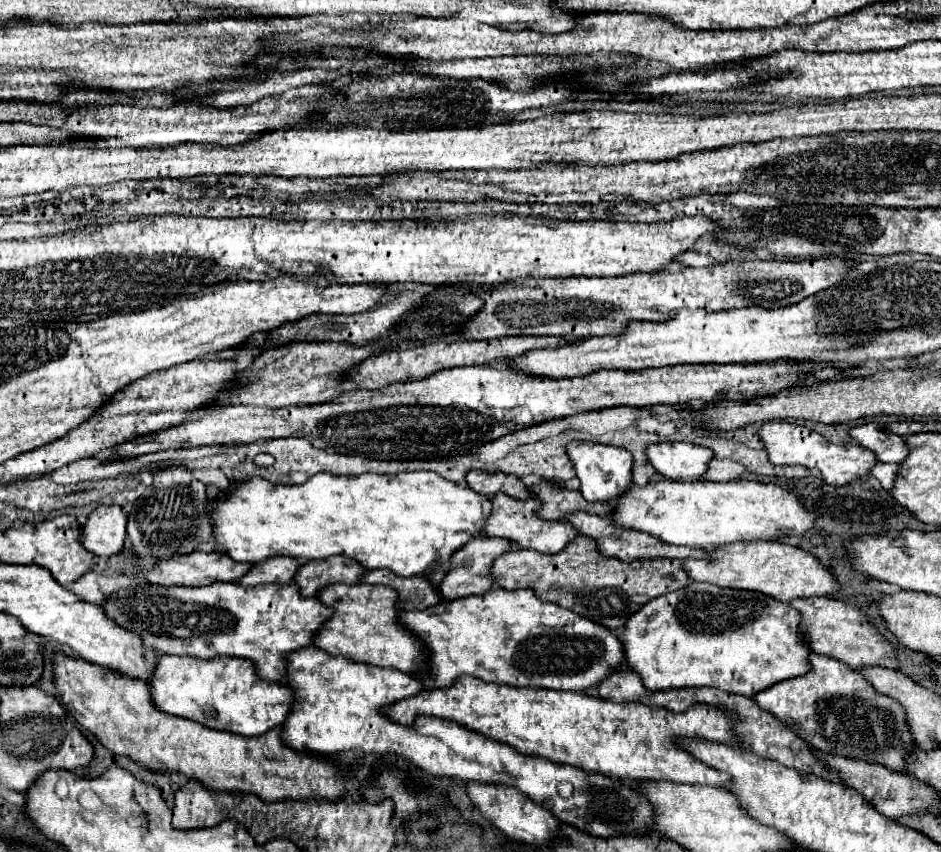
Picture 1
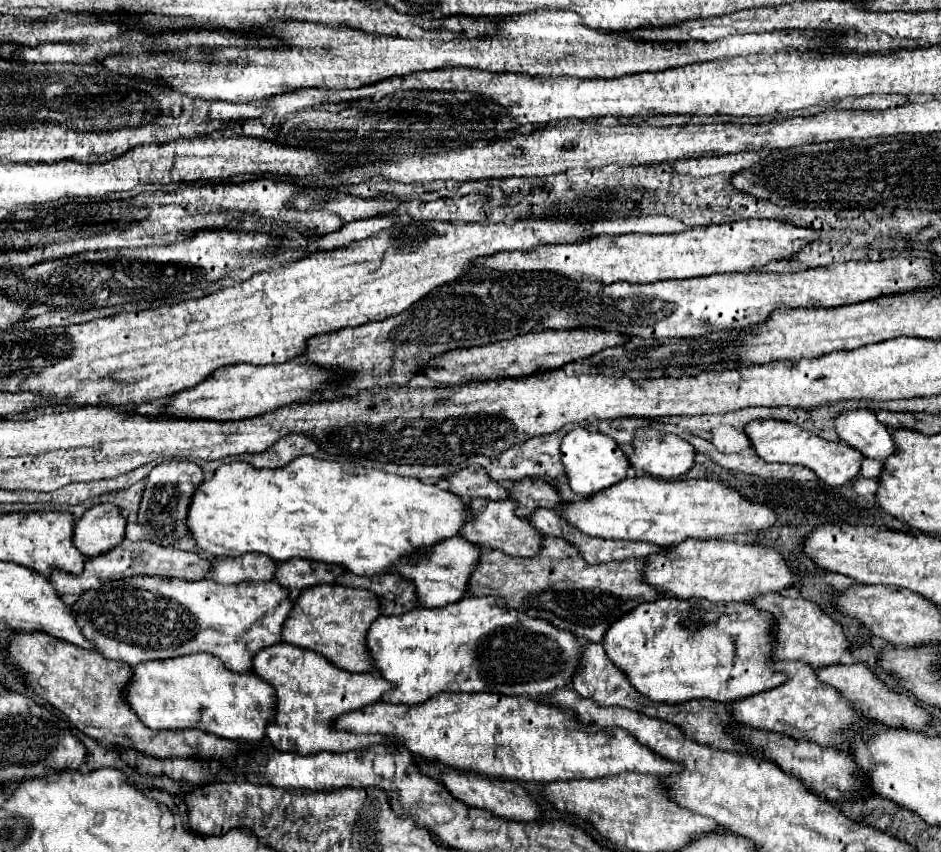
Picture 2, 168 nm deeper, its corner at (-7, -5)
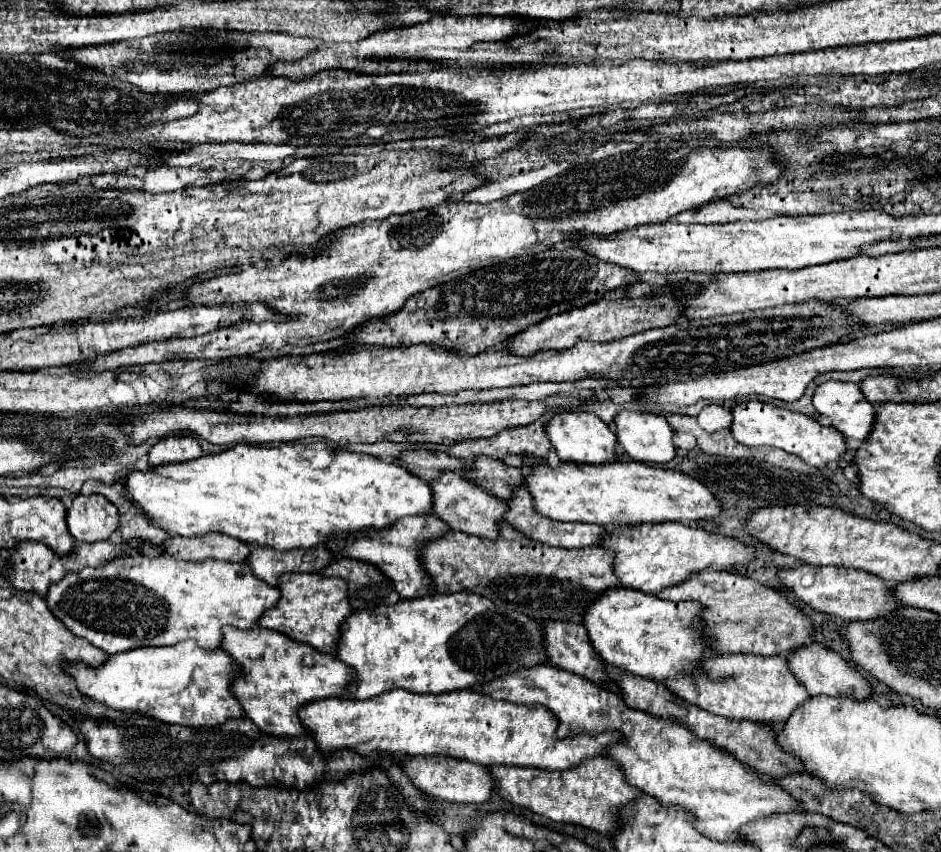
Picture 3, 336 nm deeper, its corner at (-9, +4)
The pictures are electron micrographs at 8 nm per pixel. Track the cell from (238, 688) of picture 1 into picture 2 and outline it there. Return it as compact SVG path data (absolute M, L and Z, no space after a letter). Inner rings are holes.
M189 654L171 660L149 660L133 666L127 700L151 730L199 728L227 740L257 744L275 718L275 688L255 674L235 674L211 654Z

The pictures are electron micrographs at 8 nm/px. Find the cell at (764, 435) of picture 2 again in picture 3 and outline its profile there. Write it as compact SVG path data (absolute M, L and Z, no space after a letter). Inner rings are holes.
M757 399L743 401L731 407L731 435L747 447L777 447L787 453L797 455L805 463L813 467L821 467L829 461L837 461L845 453L845 439L835 427L823 427L813 417L803 413L795 413L783 407L773 407L771 403L763 403Z

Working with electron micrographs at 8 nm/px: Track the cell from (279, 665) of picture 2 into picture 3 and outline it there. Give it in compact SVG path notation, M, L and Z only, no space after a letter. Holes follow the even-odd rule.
M223 627L221 631L221 649L225 649L241 669L241 673L233 679L231 691L241 703L245 717L249 717L267 735L305 735L305 729L297 717L299 707L315 699L339 697L353 681L351 667L347 667L333 655L325 655L309 645L291 641L279 631L263 627L253 627L245 631L237 627Z

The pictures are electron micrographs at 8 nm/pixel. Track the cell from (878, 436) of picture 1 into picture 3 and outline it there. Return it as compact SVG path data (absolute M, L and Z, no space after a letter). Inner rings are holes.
M825 381L817 385L813 407L831 419L831 425L845 437L865 441L873 427L875 407L863 397L859 385Z

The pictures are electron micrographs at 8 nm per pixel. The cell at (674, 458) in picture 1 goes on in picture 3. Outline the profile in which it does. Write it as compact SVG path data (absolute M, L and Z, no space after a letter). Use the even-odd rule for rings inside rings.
M619 411L613 419L623 451L641 463L667 463L675 457L673 429L663 415Z

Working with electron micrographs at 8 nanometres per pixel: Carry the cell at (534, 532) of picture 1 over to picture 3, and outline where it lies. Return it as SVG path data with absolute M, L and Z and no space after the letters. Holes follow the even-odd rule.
M443 471L429 485L433 491L433 515L437 515L441 521L445 521L449 525L449 529L463 531L463 533L469 533L475 537L497 539L497 535L499 535L497 523L503 521L503 515L507 511L505 501L489 495L487 491L465 481L461 475L453 473L453 471Z

